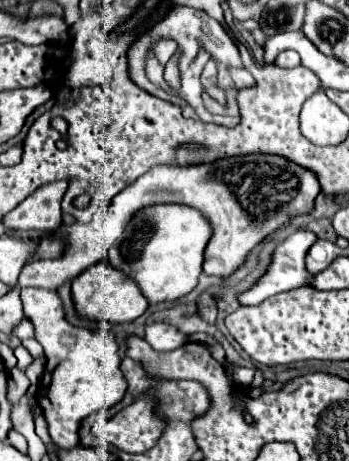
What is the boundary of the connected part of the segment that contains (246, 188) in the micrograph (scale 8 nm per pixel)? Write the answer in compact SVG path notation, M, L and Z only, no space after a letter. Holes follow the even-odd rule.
M275 155L229 157L209 165L191 165L191 167L155 167L147 175L139 177L137 183L123 189L111 201L111 205L103 215L101 231L99 235L95 235L97 243L95 245L91 243L90 250L76 246L76 231L69 232L69 227L74 227L74 224L62 223L60 230L66 234L61 238L65 245L62 256L57 259L39 259L25 265L19 275L19 285L41 287L49 291L61 289L67 281L75 279L81 271L85 271L87 267L95 264L95 261L107 255L111 243L115 243L119 233L123 233L123 227L127 227L133 215L137 215L137 211L155 203L185 203L187 207L195 207L199 213L203 213L203 217L211 223L211 231L213 231L211 245L207 245L205 249L203 271L211 277L227 279L247 261L253 247L259 245L267 235L275 233L291 217L313 211L317 195L319 195L319 183L311 171ZM285 193L287 193L287 199L285 199ZM243 209L247 209L253 215L253 219ZM255 219L263 219L263 221L255 221Z

